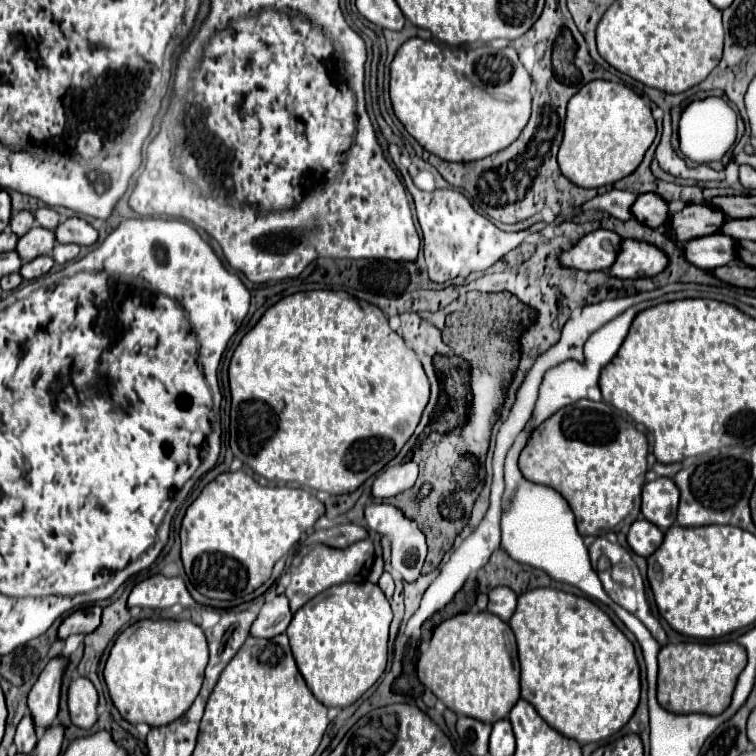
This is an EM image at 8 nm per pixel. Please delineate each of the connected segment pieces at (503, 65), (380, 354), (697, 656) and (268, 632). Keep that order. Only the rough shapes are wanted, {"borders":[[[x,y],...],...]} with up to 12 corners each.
{"borders":[[[407,40],[391,104],[431,154],[475,162],[531,116],[517,52]],[[291,294],[229,364],[233,454],[355,492],[431,386],[373,304]],[[737,642],[659,652],[659,704],[721,714],[747,652]],[[287,596],[265,602],[251,636],[275,638],[291,622]]]}

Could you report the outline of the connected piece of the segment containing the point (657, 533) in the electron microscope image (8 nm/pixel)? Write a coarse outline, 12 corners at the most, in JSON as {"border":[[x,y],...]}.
{"border":[[647,520],[631,524],[627,542],[643,558],[663,542],[663,530]]}

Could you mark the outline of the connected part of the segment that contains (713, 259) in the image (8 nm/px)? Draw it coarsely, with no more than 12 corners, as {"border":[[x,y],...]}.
{"border":[[721,234],[683,244],[689,264],[709,270],[737,260],[735,240]]}

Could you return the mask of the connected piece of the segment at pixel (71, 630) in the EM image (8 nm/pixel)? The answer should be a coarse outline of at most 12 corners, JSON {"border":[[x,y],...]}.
{"border":[[101,606],[69,614],[59,638],[89,634],[101,624]]}

